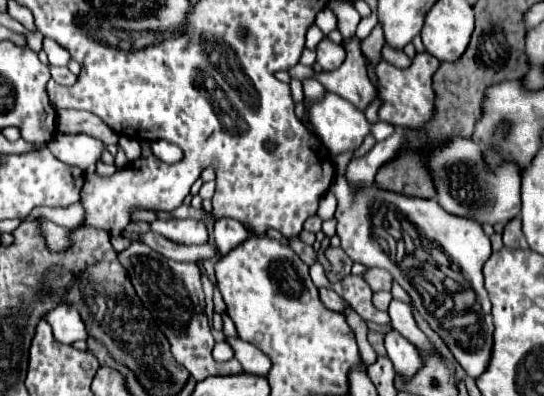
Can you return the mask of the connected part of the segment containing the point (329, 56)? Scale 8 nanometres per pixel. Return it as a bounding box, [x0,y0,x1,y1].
[316,36,344,70]

